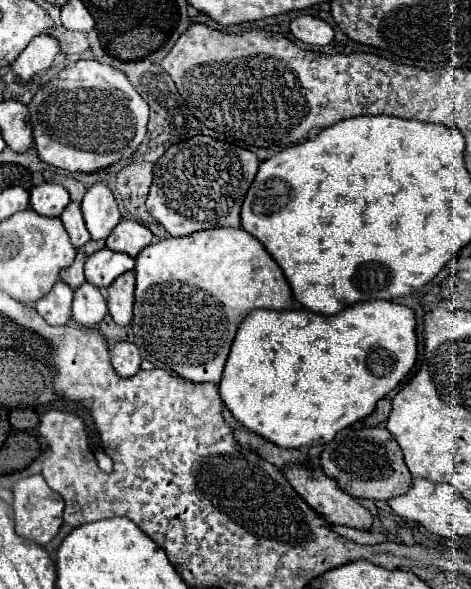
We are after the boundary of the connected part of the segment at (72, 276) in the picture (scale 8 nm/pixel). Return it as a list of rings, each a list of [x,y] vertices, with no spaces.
[[[87,246],[79,248],[79,250],[77,250],[75,262],[73,262],[69,268],[61,270],[61,280],[63,280],[65,284],[69,284],[71,288],[79,288],[79,286],[85,282],[85,276],[83,276],[83,264],[85,264],[87,256],[89,256]]]

